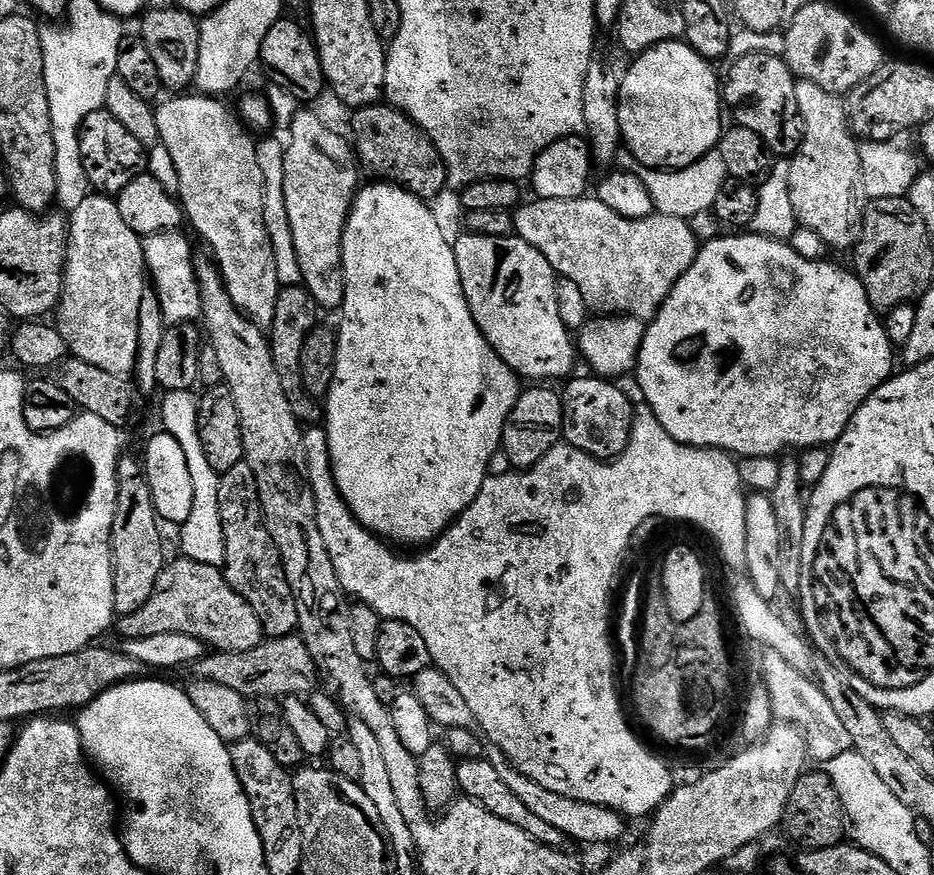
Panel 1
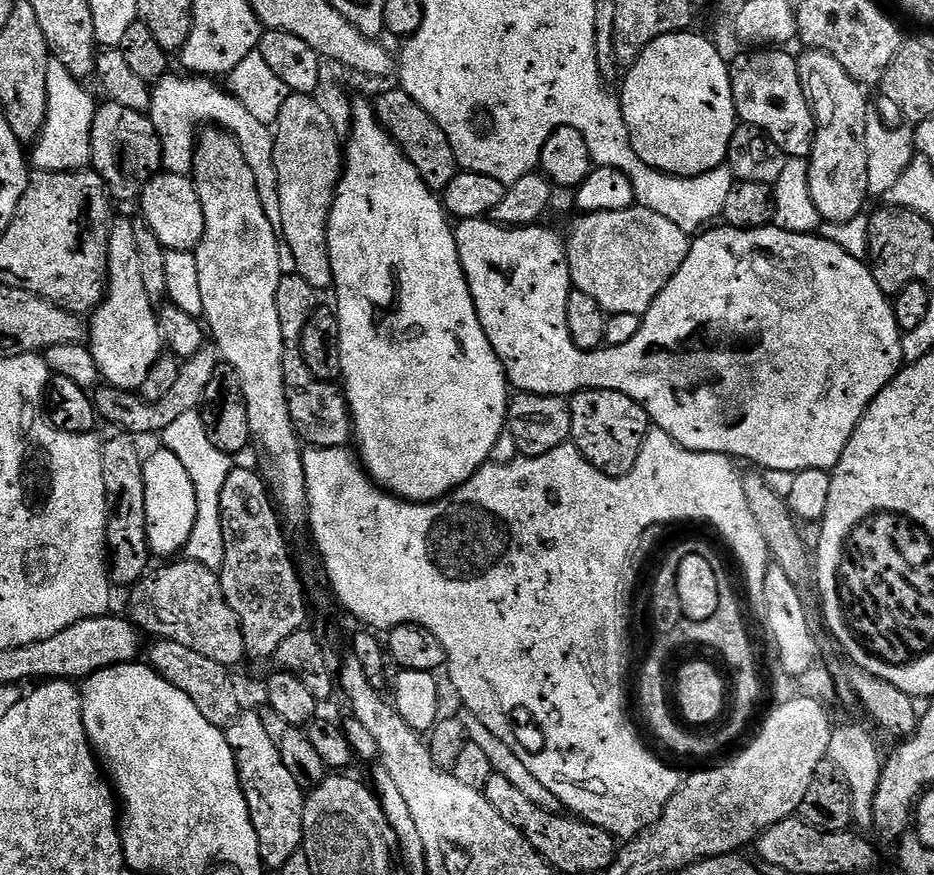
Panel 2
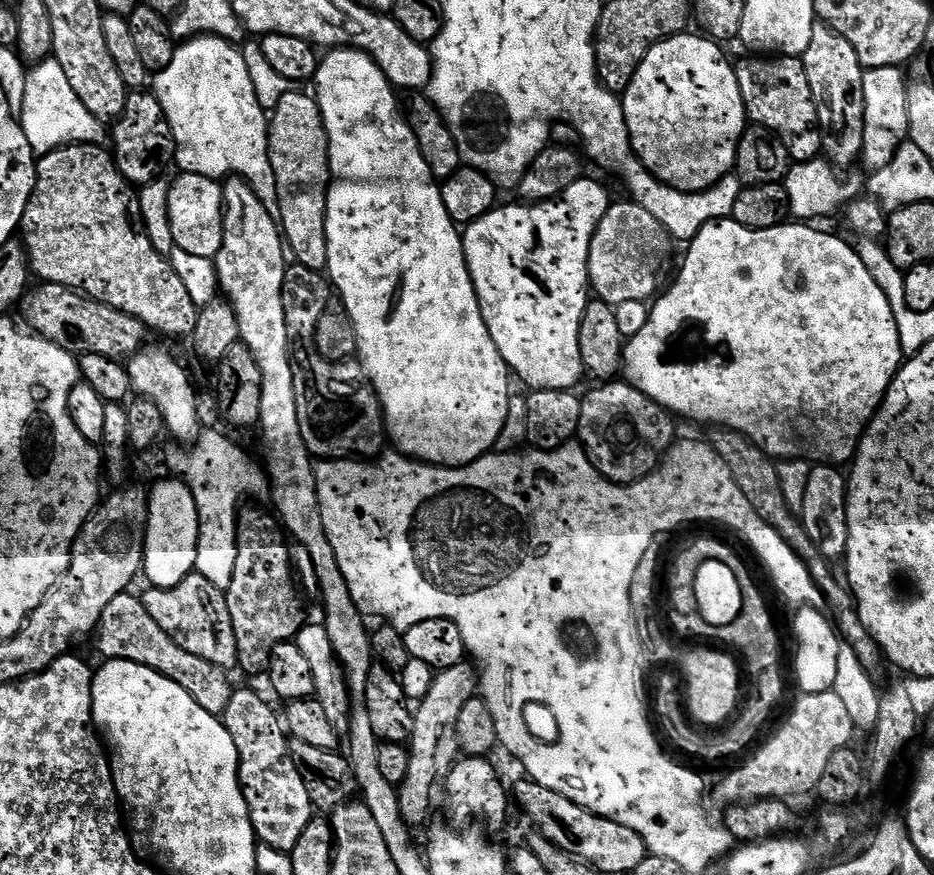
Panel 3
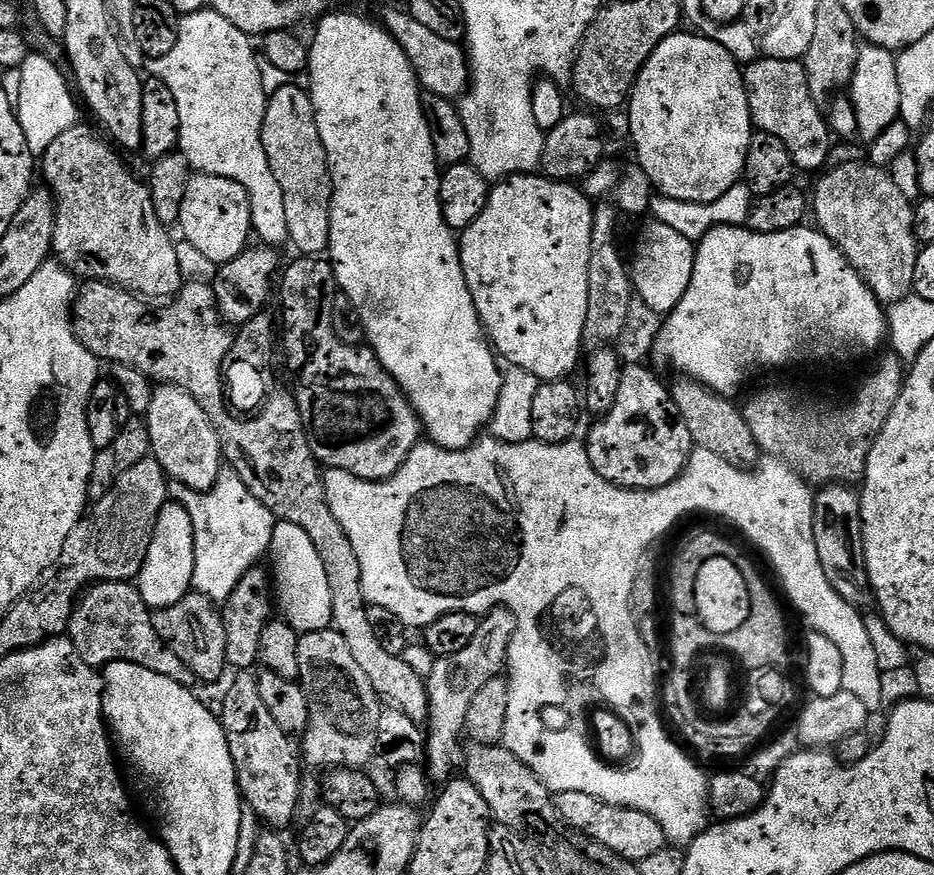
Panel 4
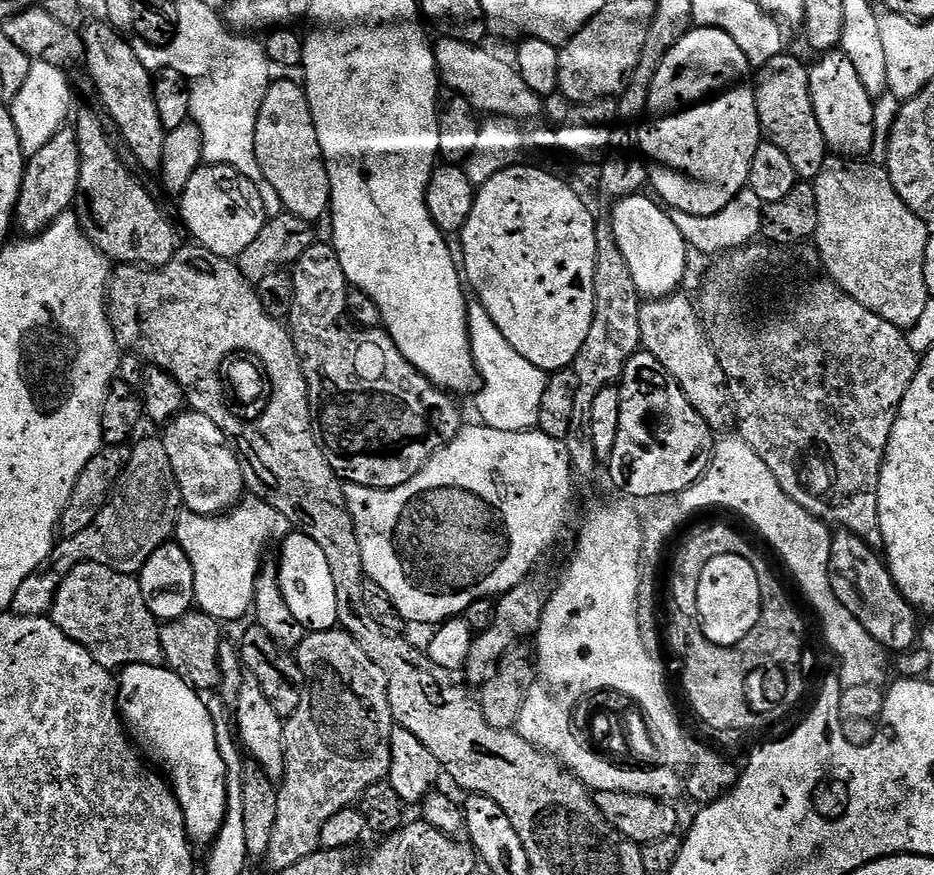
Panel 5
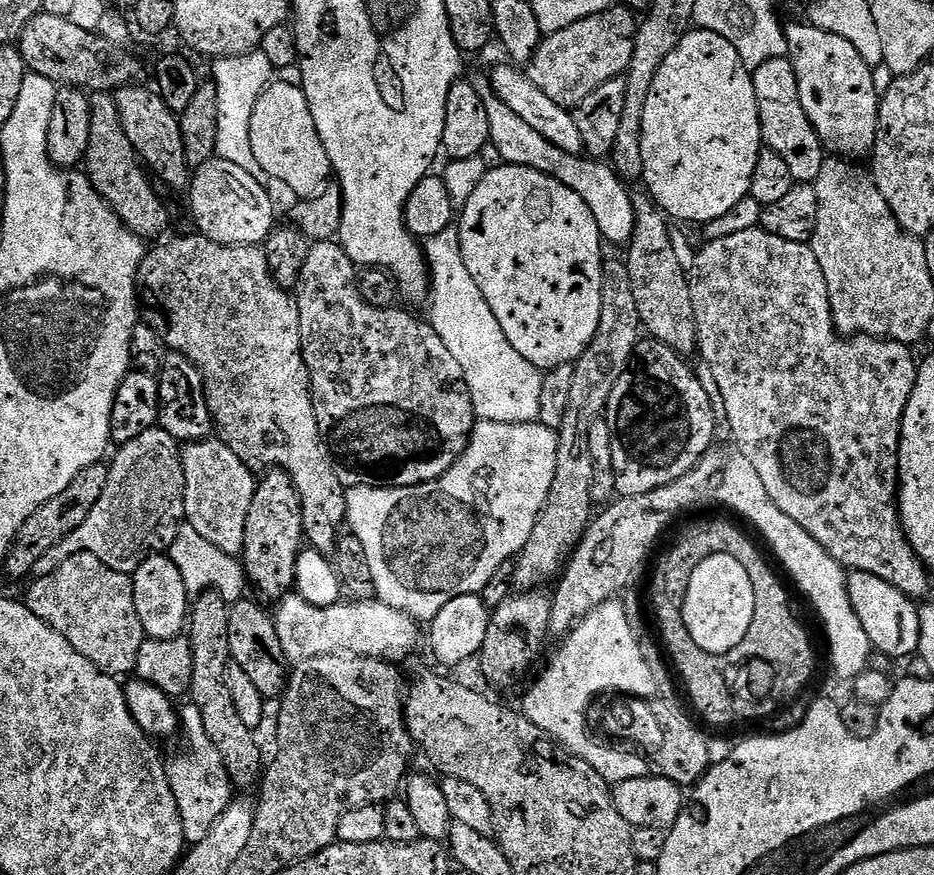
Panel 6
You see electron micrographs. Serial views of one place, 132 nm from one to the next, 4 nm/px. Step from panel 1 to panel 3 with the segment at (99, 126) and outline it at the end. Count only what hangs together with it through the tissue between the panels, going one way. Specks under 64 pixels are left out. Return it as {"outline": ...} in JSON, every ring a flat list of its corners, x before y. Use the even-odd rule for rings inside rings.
{"outline":[[132,90,128,94,128,102,124,107,124,113,120,115,120,119,115,121,113,130,110,132,110,140,112,136,112,144,110,143,110,151,116,158,118,170,127,178,129,184,133,186,143,186,161,179,165,175,164,168,172,168,174,157,176,154,176,143,172,137,170,130,170,122,166,118,166,114,162,110,162,102,159,95,153,94,148,90]]}

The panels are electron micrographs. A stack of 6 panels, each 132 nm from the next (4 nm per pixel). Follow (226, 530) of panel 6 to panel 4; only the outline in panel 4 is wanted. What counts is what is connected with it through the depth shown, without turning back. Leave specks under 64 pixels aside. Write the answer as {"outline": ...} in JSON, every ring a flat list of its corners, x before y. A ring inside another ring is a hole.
{"outline":[[160,384,150,398,146,423,152,443,151,455,160,463,169,481,182,482,182,486,190,486,190,490,209,492,214,482,218,482,222,471,222,449,220,435,214,430,210,418,206,418,206,410,202,410,202,406,198,406,198,402,194,402,186,390,175,388,172,384]]}

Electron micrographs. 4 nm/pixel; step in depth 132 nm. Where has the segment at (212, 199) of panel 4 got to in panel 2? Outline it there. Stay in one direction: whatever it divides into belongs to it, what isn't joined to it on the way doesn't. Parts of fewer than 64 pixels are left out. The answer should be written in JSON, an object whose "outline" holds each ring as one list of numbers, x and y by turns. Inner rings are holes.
{"outline":[[163,170,157,172,156,177,142,190,138,207,139,215,147,221,154,234,158,234,158,240,165,250,195,253,204,238,206,214,196,185,188,176]]}

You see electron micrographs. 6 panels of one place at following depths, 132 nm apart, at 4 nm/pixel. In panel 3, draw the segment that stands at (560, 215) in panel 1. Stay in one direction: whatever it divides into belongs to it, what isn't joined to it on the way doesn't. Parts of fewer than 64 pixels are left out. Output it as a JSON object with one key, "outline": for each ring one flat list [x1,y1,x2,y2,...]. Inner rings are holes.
{"outline":[[635,202,627,203,613,203,609,207,590,242,588,282,591,291,613,306,636,304,639,300,651,301,657,295,660,275,663,274,674,247,672,237,668,235,662,222,654,218,654,214,642,210,642,206]]}

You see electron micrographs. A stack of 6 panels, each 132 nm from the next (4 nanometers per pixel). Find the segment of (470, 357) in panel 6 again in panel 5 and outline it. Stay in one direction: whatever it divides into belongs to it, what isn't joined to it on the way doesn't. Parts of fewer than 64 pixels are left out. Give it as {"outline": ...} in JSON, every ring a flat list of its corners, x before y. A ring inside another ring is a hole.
{"outline":[[478,302,468,305,468,338,481,387,480,393,479,388,475,393,479,419,494,430,533,431,538,425,538,406,542,406,542,394,546,394,549,373,534,366,534,362,526,362,526,358,522,358,522,354,518,354,506,338,502,338,502,330,494,326,490,314,486,314]]}

